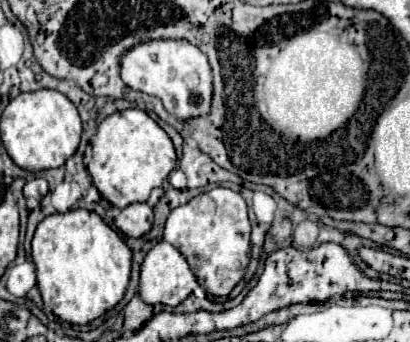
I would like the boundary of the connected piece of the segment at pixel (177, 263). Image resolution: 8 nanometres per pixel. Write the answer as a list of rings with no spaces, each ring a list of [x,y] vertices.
[[[161,240],[159,244],[155,244],[155,246],[145,254],[145,260],[143,260],[143,264],[141,264],[139,296],[141,296],[147,304],[177,306],[177,304],[183,302],[195,288],[197,288],[197,280],[195,280],[193,272],[189,270],[187,260],[183,258],[183,254],[181,254],[175,246],[171,246],[169,242]]]

